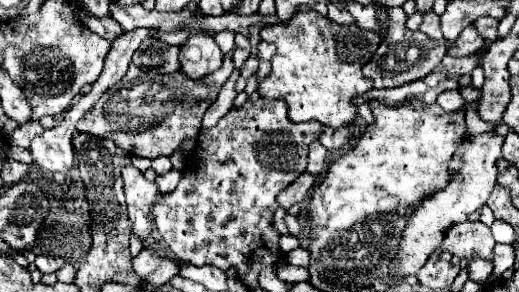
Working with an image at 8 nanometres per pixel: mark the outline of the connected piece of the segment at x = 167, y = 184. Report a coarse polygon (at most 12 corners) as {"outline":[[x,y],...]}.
{"outline":[[178,170],[158,176],[160,194],[170,194],[182,178]]}

